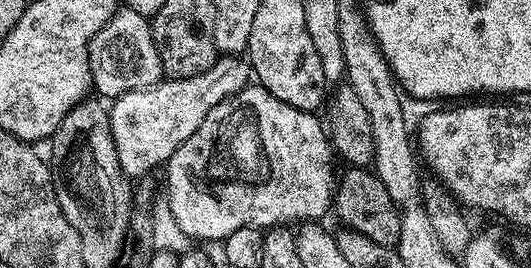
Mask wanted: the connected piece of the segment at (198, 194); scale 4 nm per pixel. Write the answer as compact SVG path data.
M253 83L244 89L240 89L233 97L229 97L223 103L219 103L199 123L195 135L187 139L178 149L169 156L167 168L164 170L165 181L169 184L169 213L173 216L173 221L177 224L177 229L185 237L194 237L194 242L205 243L201 241L224 242L225 238L231 235L231 231L239 231L239 227L256 225L258 227L272 227L274 225L289 225L293 221L313 221L316 217L321 217L325 212L330 212L331 206L335 201L335 173L329 163L329 153L331 157L331 141L327 136L327 129L321 126L321 121L313 113L304 113L302 109L291 107L275 95L262 89L260 85Z

